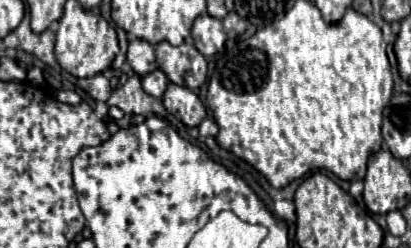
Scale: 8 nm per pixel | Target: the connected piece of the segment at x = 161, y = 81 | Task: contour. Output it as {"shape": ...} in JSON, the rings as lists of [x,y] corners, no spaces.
{"shape":[[[153,70],[151,74],[147,74],[147,76],[143,78],[143,90],[145,90],[147,94],[155,96],[155,98],[161,98],[161,96],[163,96],[167,84],[169,84],[169,80],[167,80],[167,76],[165,76],[161,70]]]}

